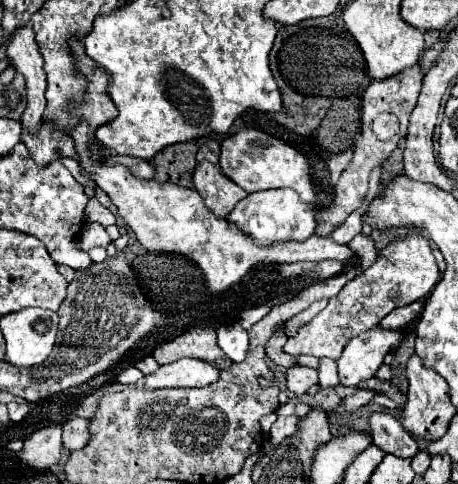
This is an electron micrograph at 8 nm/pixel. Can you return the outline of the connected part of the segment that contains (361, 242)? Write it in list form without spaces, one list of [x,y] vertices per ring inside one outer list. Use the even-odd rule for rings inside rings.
[[[359,234],[354,237],[349,243],[348,247],[359,257],[361,271],[364,272],[366,268],[369,268],[377,258],[376,248],[371,235]]]

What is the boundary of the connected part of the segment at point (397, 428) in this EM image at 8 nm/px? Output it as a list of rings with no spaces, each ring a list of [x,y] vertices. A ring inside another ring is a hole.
[[[388,410],[372,412],[368,424],[370,424],[370,434],[374,438],[374,444],[386,454],[412,458],[420,450],[418,442],[412,440],[412,436],[402,428],[400,420]]]

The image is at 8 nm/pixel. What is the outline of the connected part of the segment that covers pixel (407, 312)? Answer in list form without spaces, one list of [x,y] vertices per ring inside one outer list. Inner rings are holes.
[[[424,300],[412,302],[412,304],[402,306],[402,308],[396,308],[388,316],[384,316],[380,320],[380,328],[384,328],[384,330],[400,330],[400,328],[406,328],[412,320],[416,320],[420,316],[422,308],[424,308]]]

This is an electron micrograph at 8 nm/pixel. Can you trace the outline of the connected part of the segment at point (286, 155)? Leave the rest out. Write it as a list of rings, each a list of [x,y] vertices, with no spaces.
[[[242,128],[236,134],[226,136],[222,140],[220,168],[228,178],[232,178],[246,192],[258,192],[258,190],[270,190],[270,188],[292,188],[300,194],[304,202],[316,200],[316,190],[310,174],[310,168],[312,168],[310,160],[296,146],[264,130]]]

